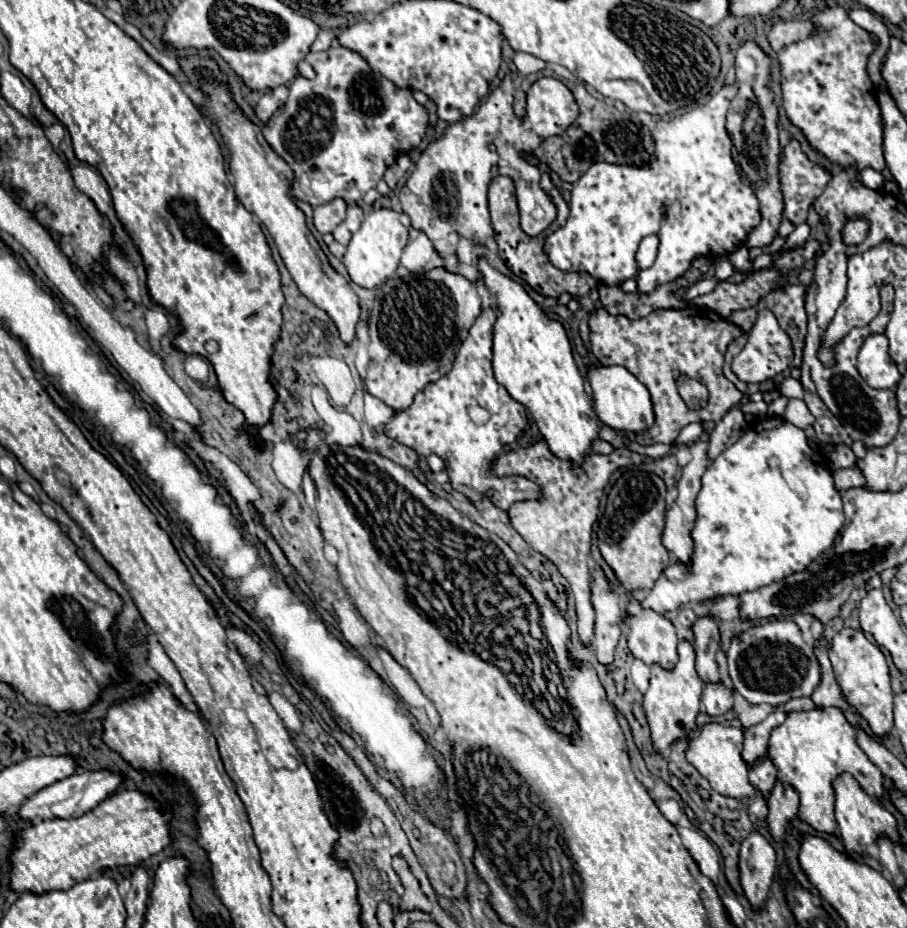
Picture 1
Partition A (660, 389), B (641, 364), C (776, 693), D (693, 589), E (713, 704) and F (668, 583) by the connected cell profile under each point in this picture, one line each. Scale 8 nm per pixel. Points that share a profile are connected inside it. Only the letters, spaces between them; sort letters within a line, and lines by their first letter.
A B
C
D F
E

